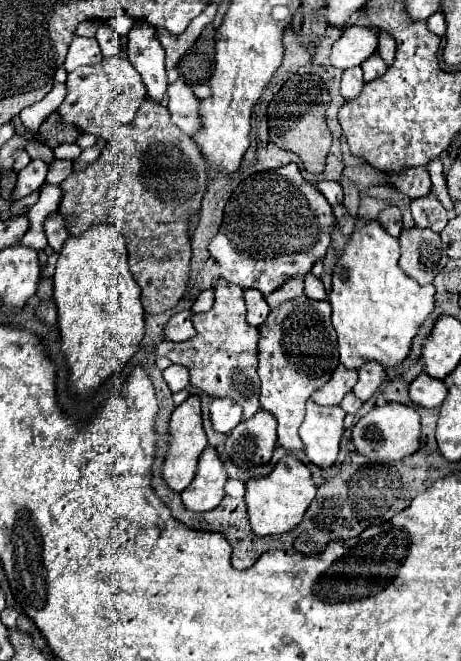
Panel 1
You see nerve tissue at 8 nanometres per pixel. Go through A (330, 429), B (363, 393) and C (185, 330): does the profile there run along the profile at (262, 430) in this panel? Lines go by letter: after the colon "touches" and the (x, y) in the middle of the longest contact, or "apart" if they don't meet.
A: apart
B: apart
C: apart

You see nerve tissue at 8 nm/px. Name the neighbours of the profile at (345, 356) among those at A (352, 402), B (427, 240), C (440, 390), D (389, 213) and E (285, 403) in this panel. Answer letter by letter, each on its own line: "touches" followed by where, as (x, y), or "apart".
A: apart
B: touches (406, 273)
C: apart
D: touches (385, 229)
E: touches (334, 329)

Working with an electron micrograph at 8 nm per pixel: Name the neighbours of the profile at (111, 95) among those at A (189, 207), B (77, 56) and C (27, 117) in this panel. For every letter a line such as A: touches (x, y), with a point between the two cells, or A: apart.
A: touches (127, 123)
B: touches (85, 65)
C: touches (64, 97)

